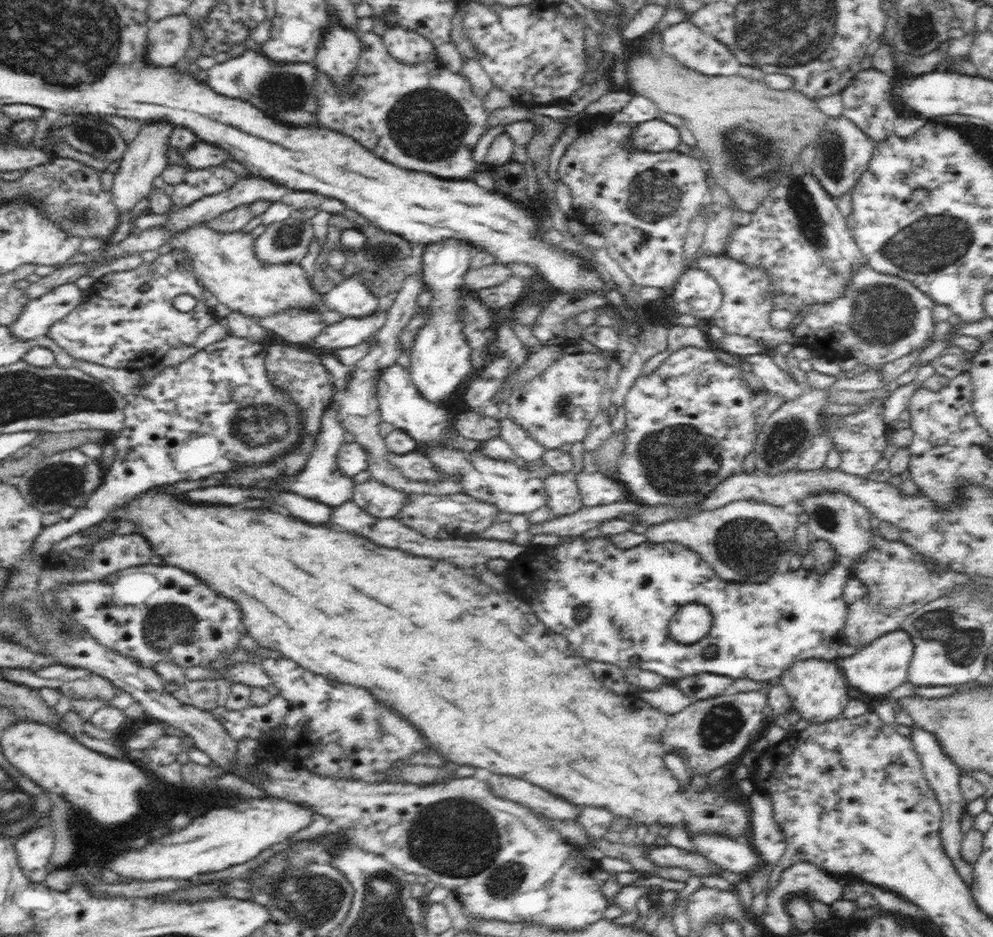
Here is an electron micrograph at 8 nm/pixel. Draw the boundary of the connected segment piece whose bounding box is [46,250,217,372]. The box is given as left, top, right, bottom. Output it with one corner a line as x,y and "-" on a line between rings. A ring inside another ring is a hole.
173,250
167,254
158,256
151,263
143,262
140,266
138,266
138,268
134,268
134,270
110,272
110,274
106,274
106,276
99,278
98,281
99,286
93,285
98,287
98,292
96,292
96,294
92,294
87,301
85,300
78,304
78,306
72,310
71,314
66,314
62,320
52,324
46,334
48,337
52,338
52,340
54,340
60,348
64,348
64,350
66,350
66,352
68,352
68,354
70,354
74,359
82,359
86,360
86,362
102,364
102,366
105,366
106,368
124,368
138,372
148,370
149,367
156,366
157,363
160,363
164,354
168,354
168,350
172,350
172,347
192,346
192,343
196,342
198,335
201,332
204,332
208,326
212,326
212,324
214,324
214,320
217,318
212,308
206,306
204,304
204,300
202,300
202,292
205,289
199,282
199,278
196,276
196,273
194,273
194,269
192,269
192,259
190,259
184,251
-
182,294
190,295
197,300
198,304
193,308
193,311
189,313
181,313
173,307
172,302
174,298

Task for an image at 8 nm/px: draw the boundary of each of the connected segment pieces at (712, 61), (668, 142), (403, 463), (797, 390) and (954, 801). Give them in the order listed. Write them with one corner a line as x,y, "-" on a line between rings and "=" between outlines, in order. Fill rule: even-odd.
688,18
684,22
680,22
680,24
666,28
661,35
663,52
689,69
698,70
698,72
708,74
708,76
732,76
732,74
738,74
740,62
734,58
734,54
724,44
720,44
718,40
714,40
712,37
708,38
709,35
702,32
700,27
690,23
=
654,118
636,125
627,143
628,147
636,151
660,153
674,151
680,142
680,135
675,127
660,118
=
422,452
408,454
388,454
388,460
398,468
403,476
413,481
442,480
443,474
430,462
430,459
=
770,354
748,355
741,360
750,362
752,372
761,381
764,391
777,394
785,402
794,400
796,396
807,394
805,387
797,383
781,367
778,367
=
919,726
911,727
910,740
918,753
921,760
921,767
925,775
925,779
929,787
935,792
937,801
941,808
941,825
939,826
939,836
941,837
941,846
945,853
952,859
958,874
963,878
963,881
969,886
972,886
973,864
967,863
962,858
961,843
963,842
962,827
960,827
960,818
966,806
966,802
962,798
960,792
960,785
958,784
962,773
959,768
954,764
951,758
939,745
938,739
929,731
920,728

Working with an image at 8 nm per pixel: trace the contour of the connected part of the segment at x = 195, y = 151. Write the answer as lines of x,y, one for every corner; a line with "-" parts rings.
202,140
196,142
190,151
185,151
184,153
172,149
169,144
167,158
168,164
188,163
193,169
224,166
228,160
232,159
226,150

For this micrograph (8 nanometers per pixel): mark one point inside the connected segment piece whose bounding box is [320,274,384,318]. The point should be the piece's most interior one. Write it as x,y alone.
351,298

